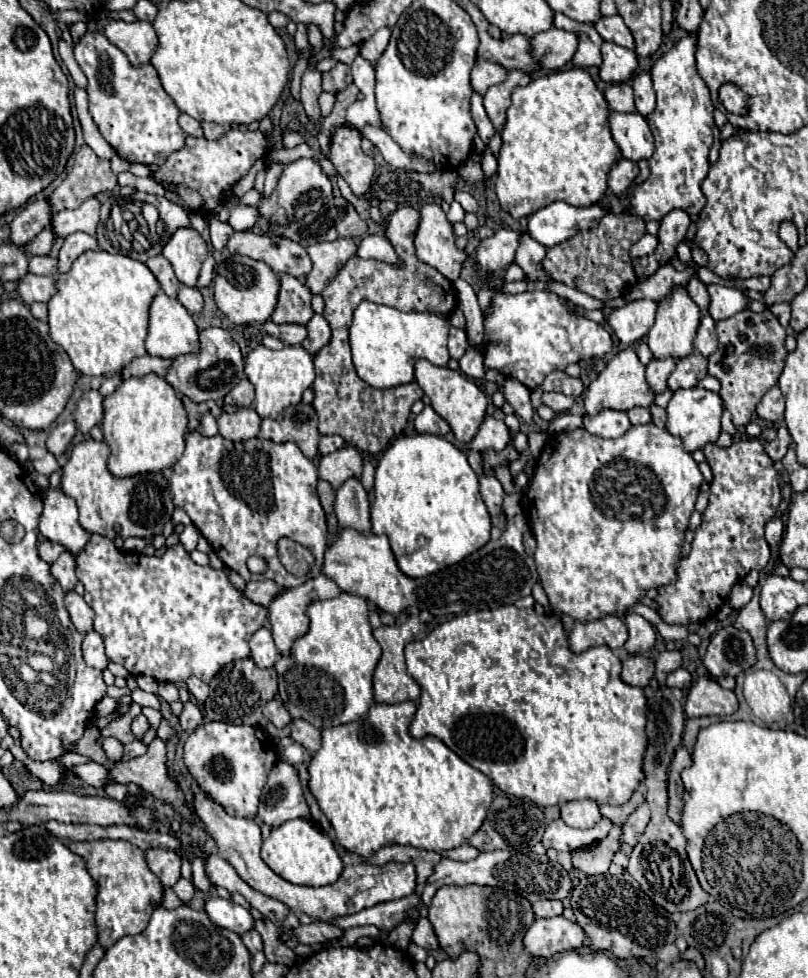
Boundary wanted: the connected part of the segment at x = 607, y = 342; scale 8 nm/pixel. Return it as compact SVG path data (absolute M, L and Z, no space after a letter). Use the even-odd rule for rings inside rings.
M524 291L524 293L496 293L488 311L484 313L484 367L504 373L504 377L518 379L526 389L530 389L532 407L542 405L542 381L548 373L556 369L566 369L570 363L586 361L590 357L602 357L612 349L612 335L606 327L588 321L584 317L576 317L566 311L562 299L550 291Z

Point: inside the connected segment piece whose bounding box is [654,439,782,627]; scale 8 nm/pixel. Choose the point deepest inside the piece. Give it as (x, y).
(745, 491)

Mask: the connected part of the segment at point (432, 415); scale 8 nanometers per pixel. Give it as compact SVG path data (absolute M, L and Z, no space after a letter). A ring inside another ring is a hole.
M426 405L420 415L416 415L414 425L418 433L432 433L438 437L444 437L446 433L450 433L450 425L430 405Z

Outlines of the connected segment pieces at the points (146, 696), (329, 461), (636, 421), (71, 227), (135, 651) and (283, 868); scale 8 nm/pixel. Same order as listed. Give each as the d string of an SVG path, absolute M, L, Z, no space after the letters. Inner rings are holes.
M139 688L132 691L132 702L141 706L151 706L156 710L160 710L161 704L159 697L155 694L147 693Z
M346 445L330 455L320 457L318 461L318 477L328 481L334 489L338 489L348 477L362 475L362 457L358 449Z
M634 407L634 409L628 411L628 417L630 417L632 425L646 425L646 423L652 421L648 407Z
M88 197L80 205L80 209L60 211L54 217L52 225L54 225L56 235L60 235L60 237L68 237L70 233L76 233L76 231L94 235L98 221L100 221L100 201L98 201L98 197Z
M92 535L88 545L84 547L84 551L76 557L76 575L78 579L84 583L84 601L94 609L94 631L98 631L104 639L104 647L106 647L106 655L110 657L110 661L114 663L120 663L130 675L148 675L152 679L156 679L158 683L166 681L166 683L178 683L178 681L186 681L186 677L190 675L196 675L198 679L202 681L210 681L226 663L232 663L232 661L240 661L240 659L246 659L250 655L250 647L248 647L248 641L250 637L260 629L264 627L264 621L266 621L266 607L262 605L254 605L250 599L246 599L238 589L234 589L228 579L226 579L226 573L224 569L222 571L214 571L210 567L200 567L196 565L190 555L182 549L182 545L174 545L170 549L166 549L166 553L162 557L146 557L142 553L128 553L128 551L120 551L114 541L102 537L102 535Z
M308 819L286 821L280 827L272 829L270 837L264 839L262 843L262 861L276 875L296 885L312 885L312 887L330 885L342 873L342 861L334 849L332 839Z

